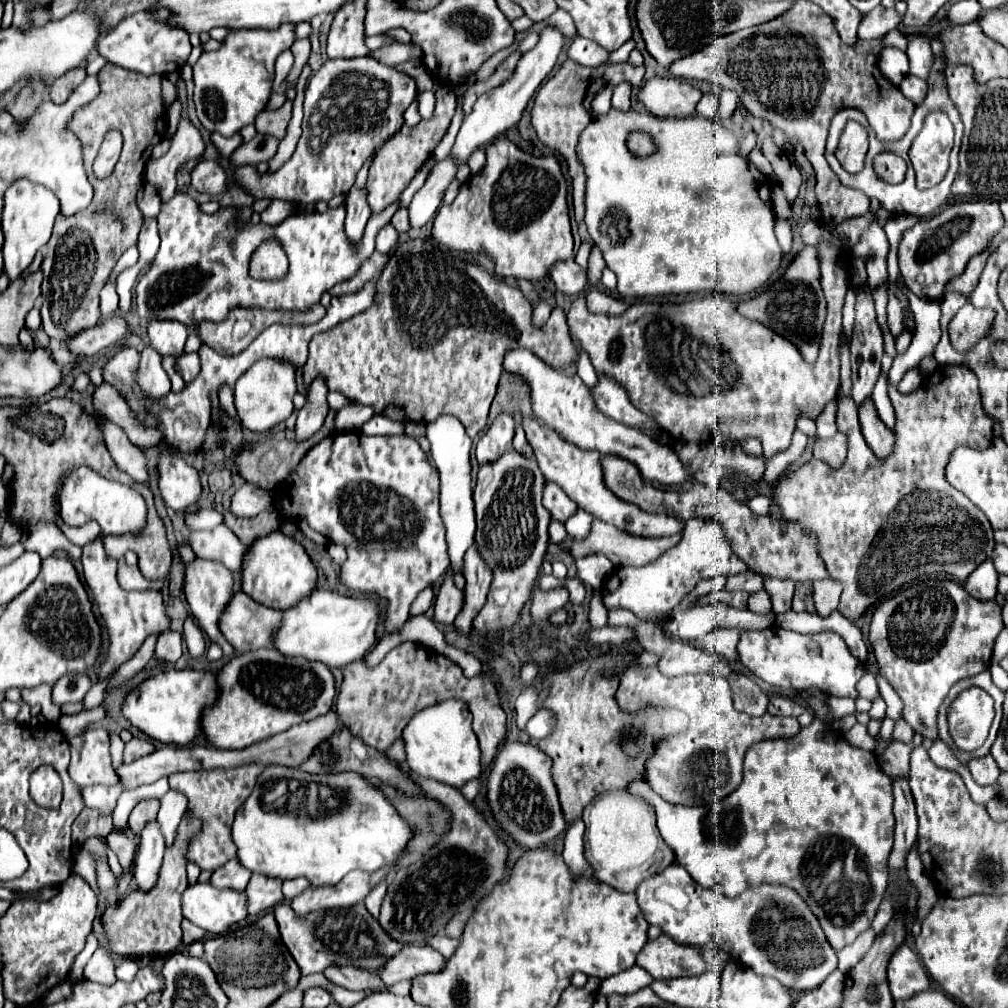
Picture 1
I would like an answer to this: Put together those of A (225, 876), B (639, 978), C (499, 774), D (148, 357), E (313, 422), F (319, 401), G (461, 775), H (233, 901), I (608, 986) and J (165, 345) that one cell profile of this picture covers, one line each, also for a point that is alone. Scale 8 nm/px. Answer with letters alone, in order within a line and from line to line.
A
B I
C
D
E F
G
H
J

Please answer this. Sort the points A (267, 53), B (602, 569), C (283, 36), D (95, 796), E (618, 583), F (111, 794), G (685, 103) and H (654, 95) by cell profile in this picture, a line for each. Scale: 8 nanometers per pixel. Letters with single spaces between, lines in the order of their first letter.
A C
B
D F
E
G H

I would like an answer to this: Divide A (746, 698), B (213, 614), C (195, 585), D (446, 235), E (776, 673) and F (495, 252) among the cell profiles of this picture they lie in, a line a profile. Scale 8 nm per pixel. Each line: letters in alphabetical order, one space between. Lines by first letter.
A
B C
D F
E

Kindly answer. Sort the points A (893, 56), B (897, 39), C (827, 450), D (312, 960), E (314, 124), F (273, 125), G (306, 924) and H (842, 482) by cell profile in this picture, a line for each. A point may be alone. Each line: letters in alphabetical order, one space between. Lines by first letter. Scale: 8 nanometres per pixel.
A
B
C
D G
E
F
H

